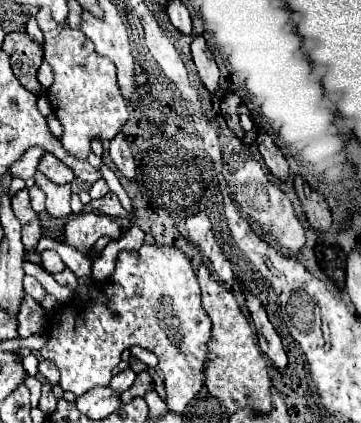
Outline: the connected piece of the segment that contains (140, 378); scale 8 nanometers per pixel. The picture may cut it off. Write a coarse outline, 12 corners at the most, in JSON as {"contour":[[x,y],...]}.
{"contour":[[147,371],[137,375],[121,401],[129,403],[153,391],[151,375]]}

